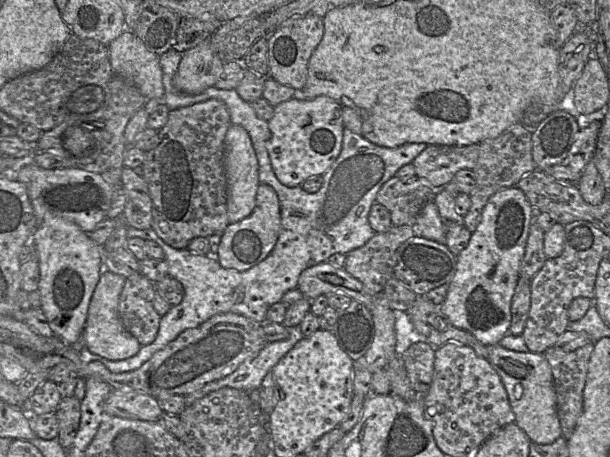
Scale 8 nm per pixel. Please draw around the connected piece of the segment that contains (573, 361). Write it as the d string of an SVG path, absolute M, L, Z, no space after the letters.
M589 343L565 352L552 346L544 353L552 372L562 437L566 440L573 434L583 411L583 389L593 347L594 343Z

